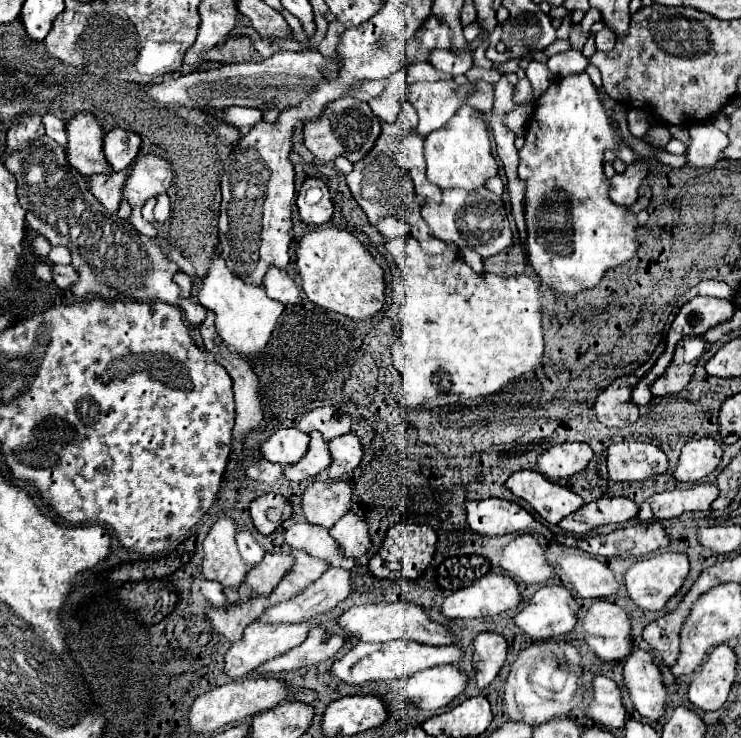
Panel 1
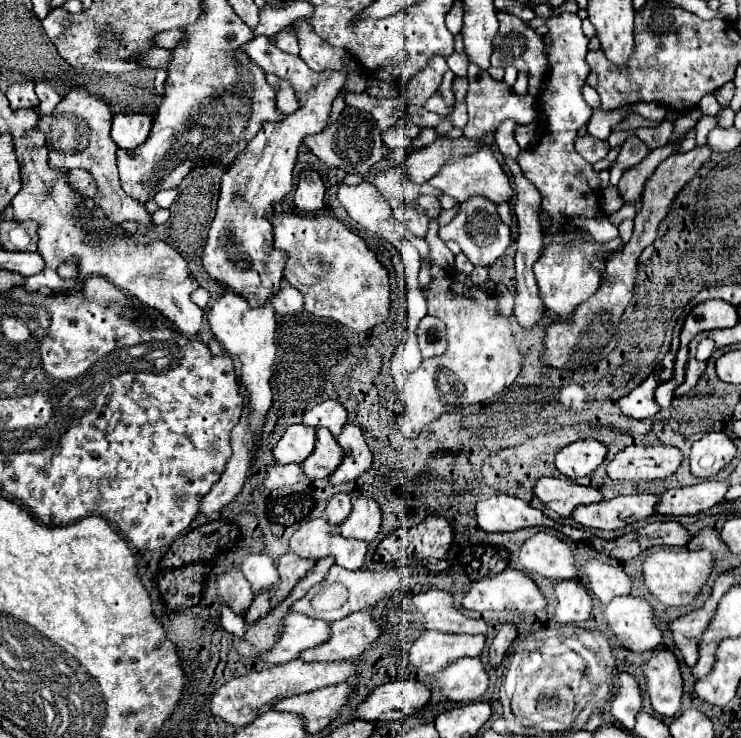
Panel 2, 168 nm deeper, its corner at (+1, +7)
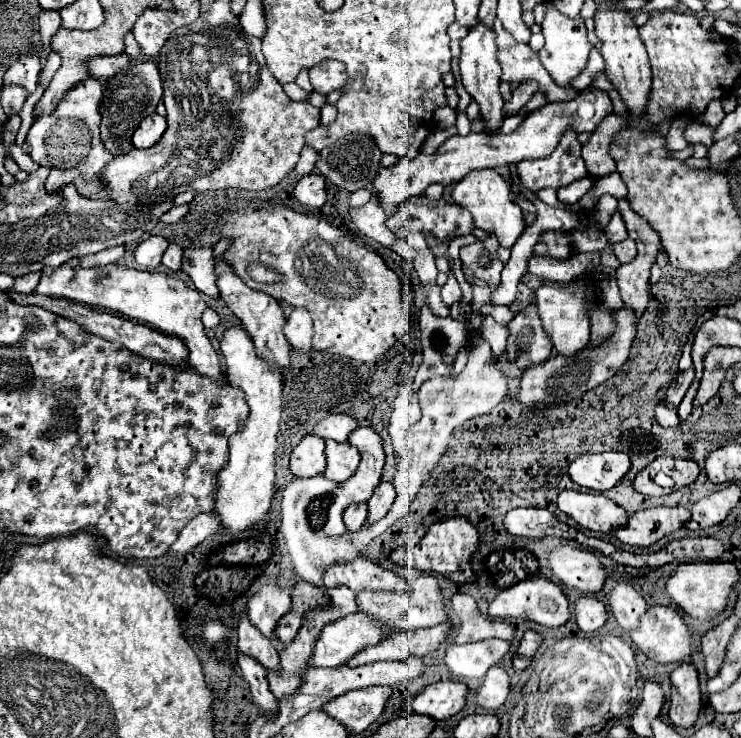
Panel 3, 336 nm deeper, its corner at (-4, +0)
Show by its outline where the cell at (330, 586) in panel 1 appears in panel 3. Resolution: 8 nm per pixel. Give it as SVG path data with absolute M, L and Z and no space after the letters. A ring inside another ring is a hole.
M420 576L412 582L412 590L406 594L398 592L360 592L356 598L356 604L360 606L360 612L378 616L380 620L386 620L392 628L398 630L416 630L416 628L430 628L434 624L448 622L450 616L444 608L440 584L434 576Z

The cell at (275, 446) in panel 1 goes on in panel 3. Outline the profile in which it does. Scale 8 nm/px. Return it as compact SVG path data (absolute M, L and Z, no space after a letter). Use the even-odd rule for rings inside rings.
M310 434L306 436L290 456L290 470L298 478L310 478L324 472L324 440Z

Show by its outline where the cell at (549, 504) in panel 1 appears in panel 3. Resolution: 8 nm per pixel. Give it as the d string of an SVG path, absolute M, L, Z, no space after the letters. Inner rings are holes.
M564 490L558 496L558 508L572 516L580 526L610 534L614 528L626 526L626 510L614 504L604 494L582 494Z

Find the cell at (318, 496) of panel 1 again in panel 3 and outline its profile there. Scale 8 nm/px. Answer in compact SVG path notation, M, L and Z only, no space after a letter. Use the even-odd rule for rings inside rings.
M352 504L344 510L344 524L350 532L356 532L362 528L362 524L368 518L368 508L366 504Z

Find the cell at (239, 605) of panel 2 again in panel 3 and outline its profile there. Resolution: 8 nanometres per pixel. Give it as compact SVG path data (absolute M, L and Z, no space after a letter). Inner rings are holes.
M242 616L238 624L238 650L258 660L264 668L278 668L278 652L274 650L270 640L250 624L248 616Z

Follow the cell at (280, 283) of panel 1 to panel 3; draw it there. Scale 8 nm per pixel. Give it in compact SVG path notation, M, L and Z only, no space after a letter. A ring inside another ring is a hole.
M296 308L290 312L290 318L284 326L284 336L290 342L292 348L300 352L310 352L312 350L312 318L304 308Z

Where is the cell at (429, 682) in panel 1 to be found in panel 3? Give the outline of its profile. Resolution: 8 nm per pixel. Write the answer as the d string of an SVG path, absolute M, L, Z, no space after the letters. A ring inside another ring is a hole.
M492 666L484 676L484 684L478 690L478 704L486 710L500 708L510 694L510 678L504 668Z

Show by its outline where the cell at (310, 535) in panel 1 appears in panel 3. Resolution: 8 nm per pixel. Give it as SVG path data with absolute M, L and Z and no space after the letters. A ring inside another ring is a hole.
M358 556L356 560L348 562L348 564L336 564L336 566L328 568L324 574L324 584L326 584L326 588L348 586L356 594L362 590L406 592L406 588L410 588L410 584L402 576L396 576L394 572L372 564L364 556Z

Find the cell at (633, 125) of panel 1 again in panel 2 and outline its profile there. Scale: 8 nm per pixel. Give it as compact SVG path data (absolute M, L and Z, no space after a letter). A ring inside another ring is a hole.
M629 133L629 137L625 139L625 143L623 143L621 149L619 149L617 159L615 159L613 165L609 167L609 184L617 187L623 171L629 169L629 167L633 167L633 165L635 165L637 161L641 161L645 155L647 155L645 143L643 143L635 133Z

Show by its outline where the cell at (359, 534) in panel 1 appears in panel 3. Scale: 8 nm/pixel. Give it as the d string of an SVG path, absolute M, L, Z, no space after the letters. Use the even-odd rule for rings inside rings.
M380 480L380 484L376 486L372 498L366 502L368 504L368 520L366 520L366 524L372 524L372 522L384 518L388 508L392 506L394 498L396 498L394 484L386 486L386 480Z

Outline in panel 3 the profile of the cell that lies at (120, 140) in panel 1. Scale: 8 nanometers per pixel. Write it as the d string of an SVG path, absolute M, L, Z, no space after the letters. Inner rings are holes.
M152 114L148 116L140 126L138 130L134 132L132 136L132 144L134 148L138 150L146 150L146 148L152 148L154 144L158 144L158 140L162 138L166 130L166 118L160 116L160 114Z

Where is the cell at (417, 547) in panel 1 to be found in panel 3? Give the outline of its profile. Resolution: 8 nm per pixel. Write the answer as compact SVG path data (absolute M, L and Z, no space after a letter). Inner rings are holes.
M456 516L456 518L446 518L446 520L430 526L430 530L426 532L426 536L420 540L418 546L396 548L392 552L392 562L400 564L400 566L416 568L420 572L434 572L434 574L450 578L458 584L472 584L472 582L476 582L476 574L470 566L470 560L472 560L472 554L478 550L478 546L480 546L480 534L478 534L476 526L472 522L468 522L466 518Z

